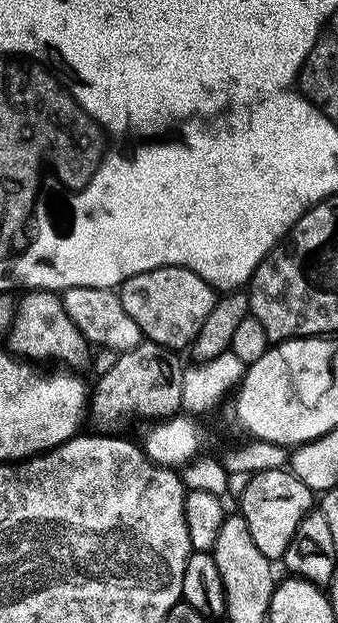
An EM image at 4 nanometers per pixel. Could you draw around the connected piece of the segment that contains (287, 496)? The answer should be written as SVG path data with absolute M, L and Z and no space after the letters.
M292 470L261 471L250 478L246 491L239 496L239 513L251 525L251 537L259 545L259 553L274 561L284 560L289 547L294 546L301 522L315 507L315 492L293 474Z

